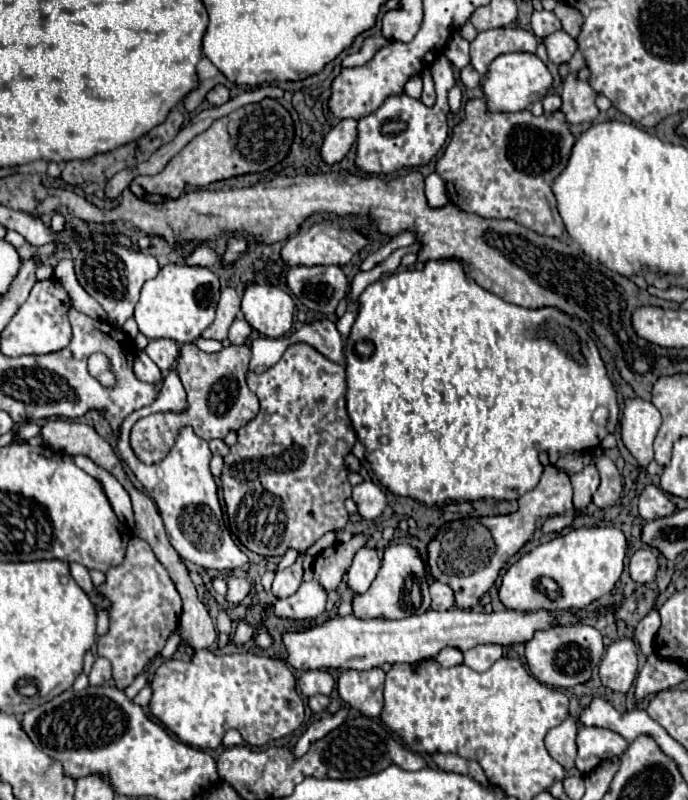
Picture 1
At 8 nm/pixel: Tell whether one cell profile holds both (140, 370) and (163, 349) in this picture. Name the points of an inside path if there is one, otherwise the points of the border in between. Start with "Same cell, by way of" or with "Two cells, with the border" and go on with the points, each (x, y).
Two cells, with the border (144, 351), (158, 365), (158, 368), (160, 368), (160, 370), (164, 374)

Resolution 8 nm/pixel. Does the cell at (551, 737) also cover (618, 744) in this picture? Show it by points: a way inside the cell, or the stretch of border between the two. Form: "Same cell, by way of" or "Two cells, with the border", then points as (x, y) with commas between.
Two cells, with the border (575, 768), (575, 759), (577, 756), (576, 736), (579, 730), (579, 725)

